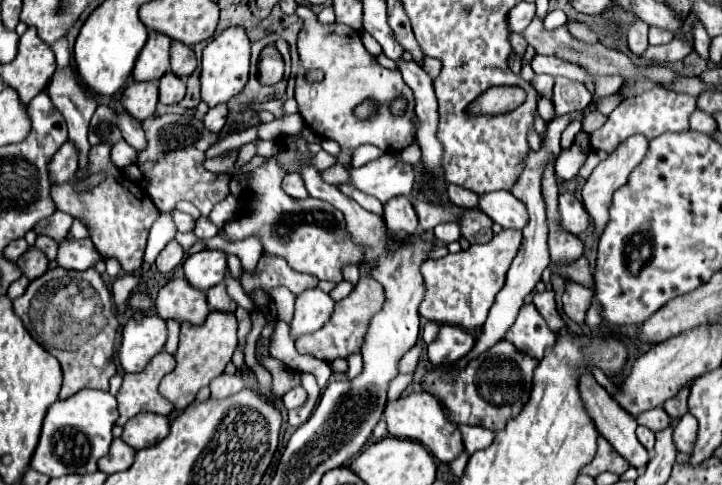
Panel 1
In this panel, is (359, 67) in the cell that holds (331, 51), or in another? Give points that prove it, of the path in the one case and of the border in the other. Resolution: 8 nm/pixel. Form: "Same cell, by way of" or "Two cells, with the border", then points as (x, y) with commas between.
Same cell, by way of (348, 55)

